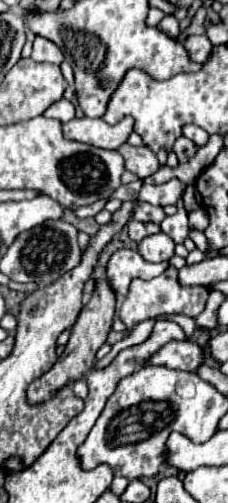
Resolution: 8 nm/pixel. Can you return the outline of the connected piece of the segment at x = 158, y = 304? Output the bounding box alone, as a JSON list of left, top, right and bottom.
[119,267,209,329]

